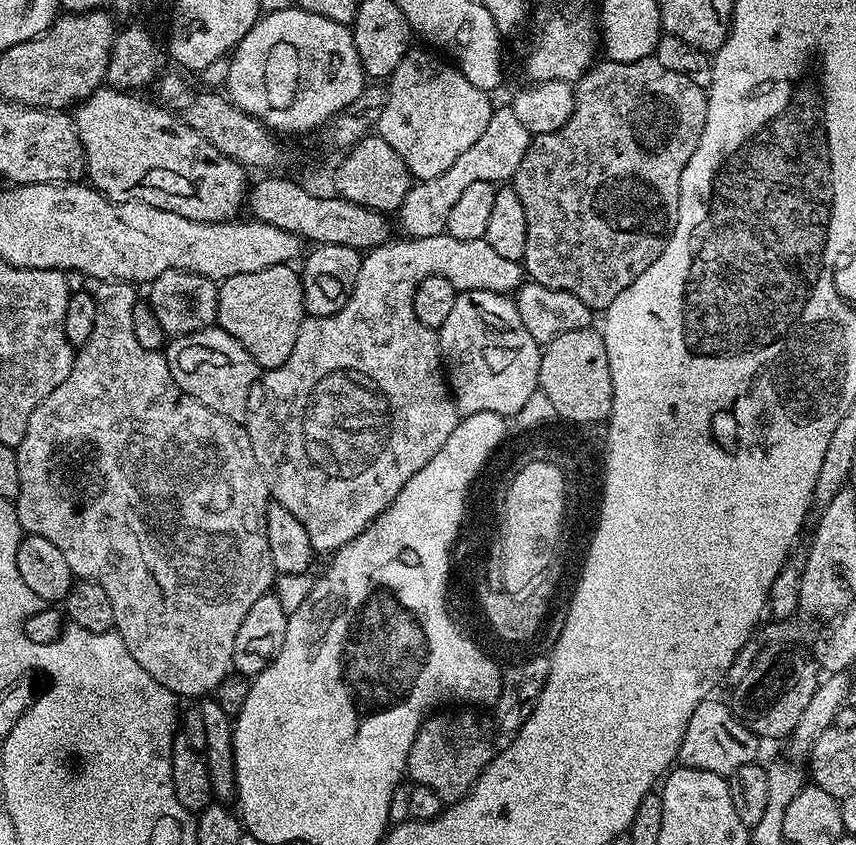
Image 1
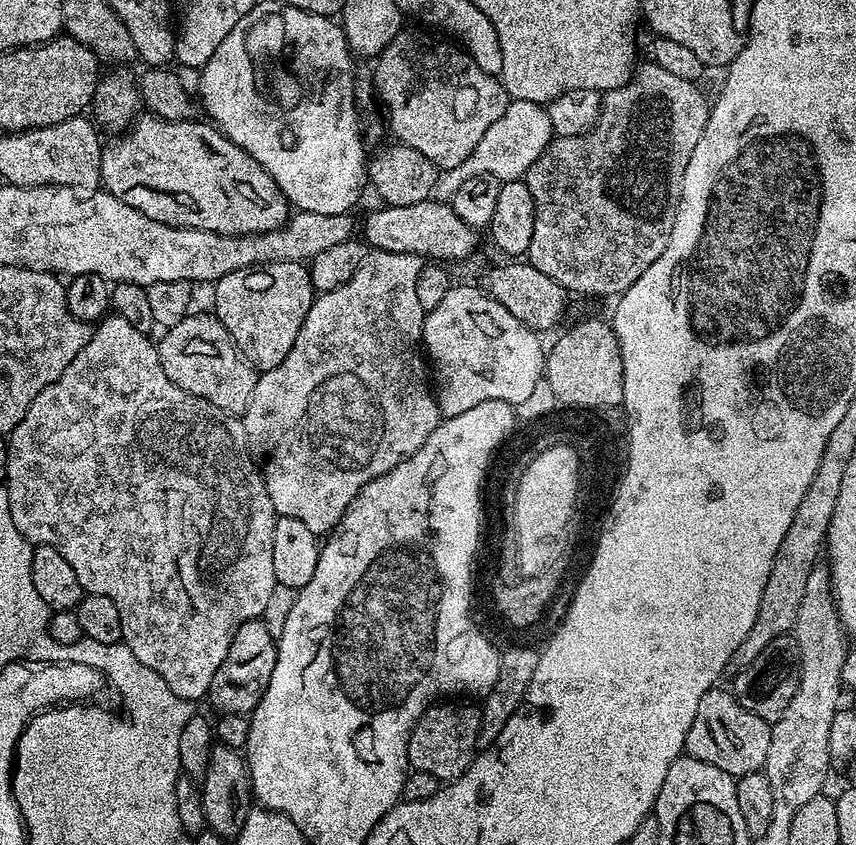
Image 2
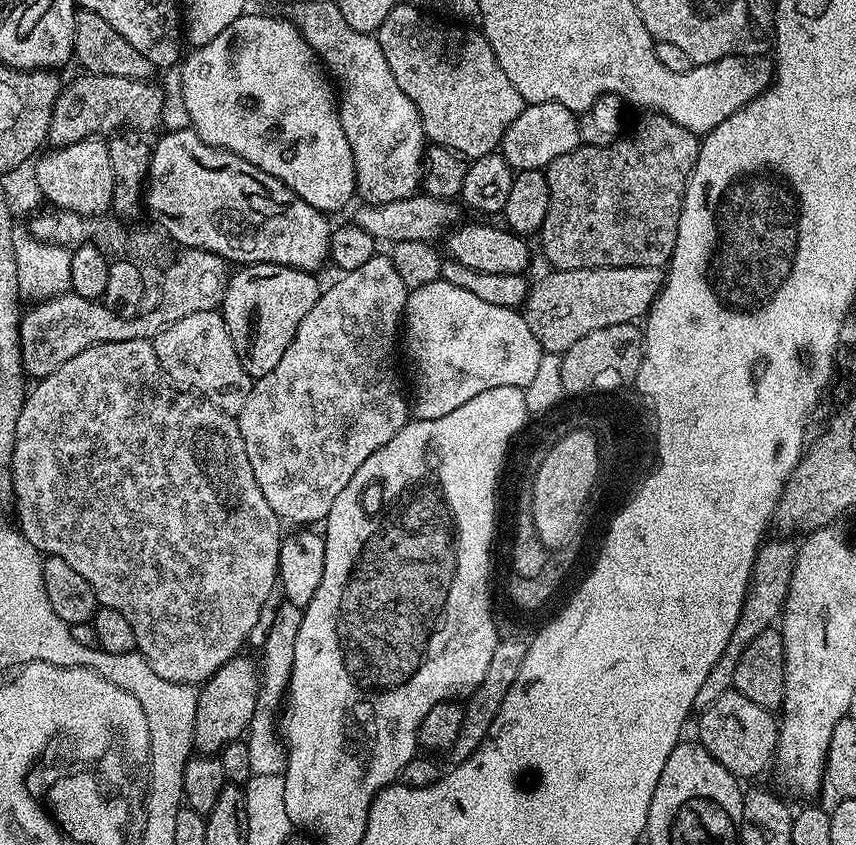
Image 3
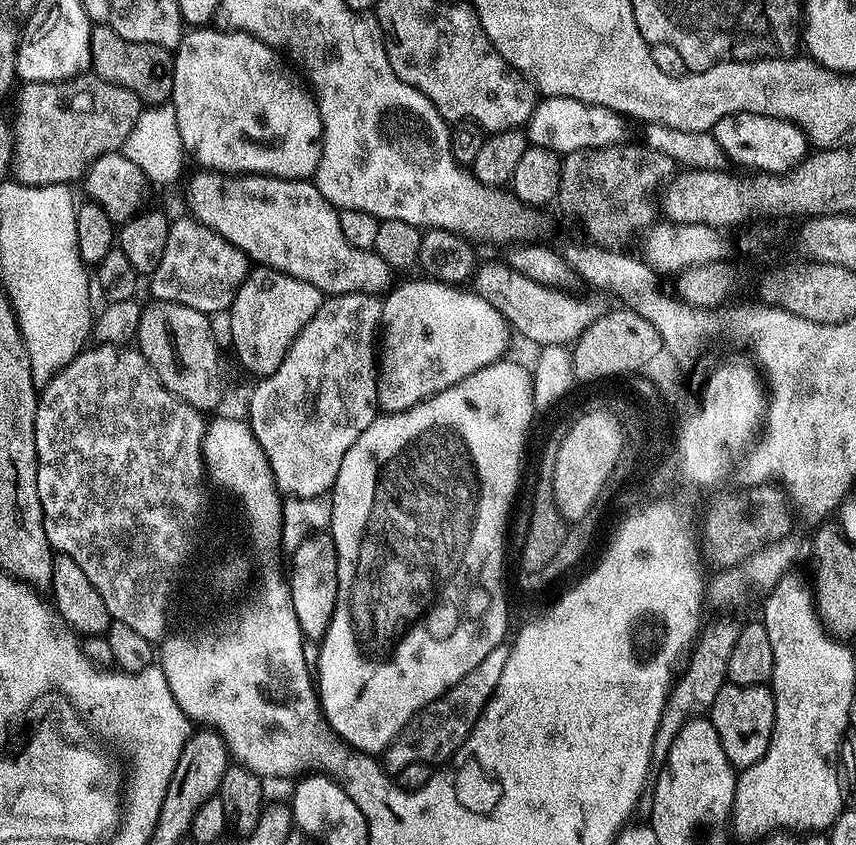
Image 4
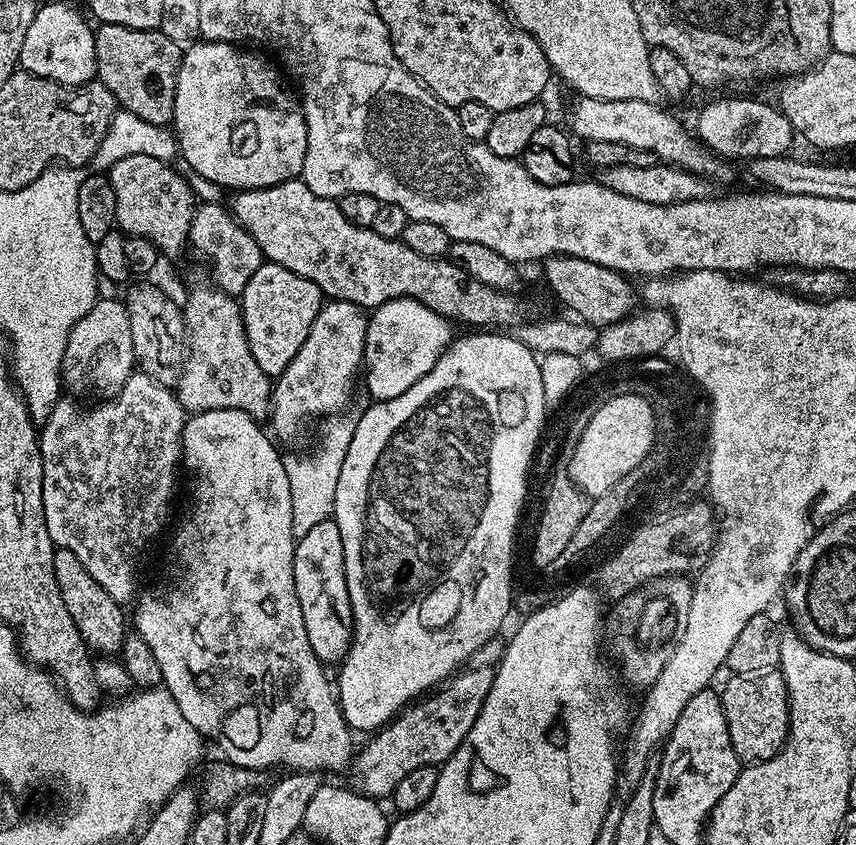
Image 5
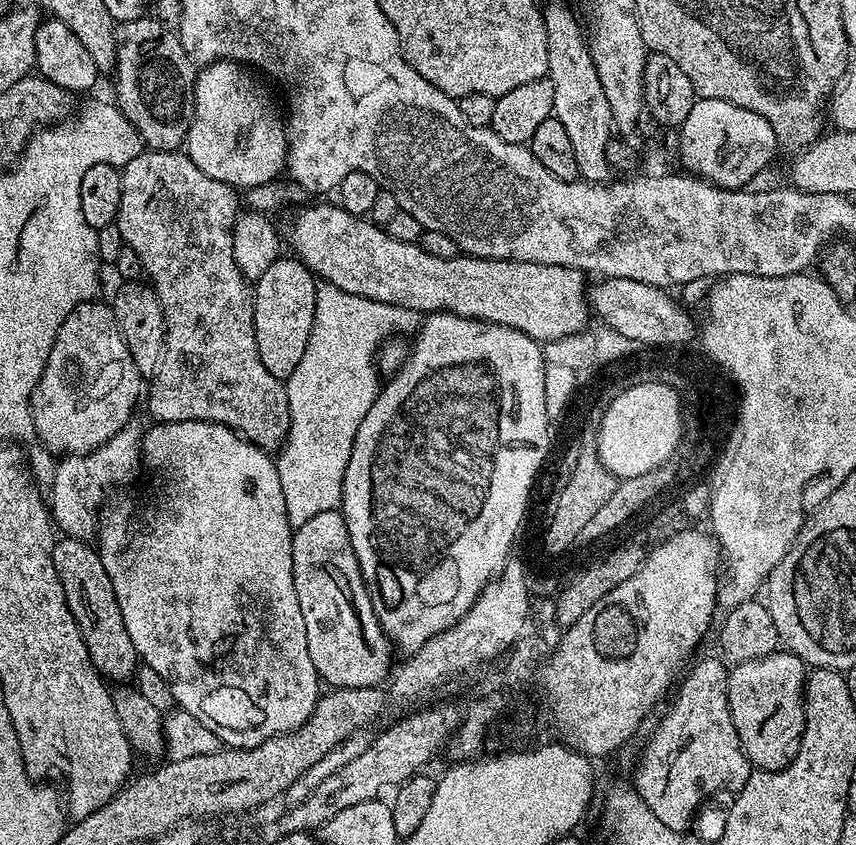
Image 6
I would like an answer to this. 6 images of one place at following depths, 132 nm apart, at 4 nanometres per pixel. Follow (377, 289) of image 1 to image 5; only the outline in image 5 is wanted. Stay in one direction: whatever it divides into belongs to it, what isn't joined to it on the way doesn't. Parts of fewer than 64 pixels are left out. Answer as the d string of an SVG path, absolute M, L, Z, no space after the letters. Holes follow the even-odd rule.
M329 299L320 309L310 334L306 334L306 342L302 342L302 350L294 354L294 362L274 380L270 432L277 441L292 444L303 438L311 420L320 422L345 411L356 384L358 388L367 329L368 316L357 304Z

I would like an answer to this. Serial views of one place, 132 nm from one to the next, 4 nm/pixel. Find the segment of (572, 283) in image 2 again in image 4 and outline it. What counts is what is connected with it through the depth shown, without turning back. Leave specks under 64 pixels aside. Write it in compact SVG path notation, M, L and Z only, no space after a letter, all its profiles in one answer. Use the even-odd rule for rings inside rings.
M621 142L610 145L608 148L582 149L569 152L560 162L560 194L558 204L568 212L580 212L576 216L578 223L584 227L589 241L600 244L603 248L617 250L627 249L628 243L639 232L644 232L656 216L648 212L656 204L656 195L661 195L662 189L669 185L678 172L678 166L666 154L658 154L658 150L645 148L643 143L628 144Z

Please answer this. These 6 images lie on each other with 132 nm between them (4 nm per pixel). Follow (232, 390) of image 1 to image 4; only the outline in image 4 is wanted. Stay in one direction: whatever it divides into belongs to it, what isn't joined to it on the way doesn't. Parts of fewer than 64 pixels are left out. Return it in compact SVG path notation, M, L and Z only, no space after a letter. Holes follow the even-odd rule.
M152 302L141 311L140 314L140 325L136 331L134 337L135 343L138 345L141 354L146 358L146 362L150 362L150 366L158 374L158 378L162 382L162 386L166 390L170 390L175 394L180 400L184 400L190 406L200 409L201 412L208 414L211 413L211 408L216 408L224 400L224 368L220 365L220 348L216 345L216 336L212 333L212 324L210 321L209 313L199 312L194 310L190 306L182 306L181 304L161 304L159 302Z

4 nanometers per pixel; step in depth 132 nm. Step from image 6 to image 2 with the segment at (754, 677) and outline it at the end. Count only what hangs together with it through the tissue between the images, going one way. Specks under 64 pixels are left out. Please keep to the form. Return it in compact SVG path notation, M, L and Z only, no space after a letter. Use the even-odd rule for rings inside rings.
M719 687L710 691L698 702L694 722L690 722L690 734L686 734L684 752L698 758L698 762L710 762L733 778L758 772L766 762L766 750L770 750L772 729L765 720L750 714L736 701L731 691L720 692Z

